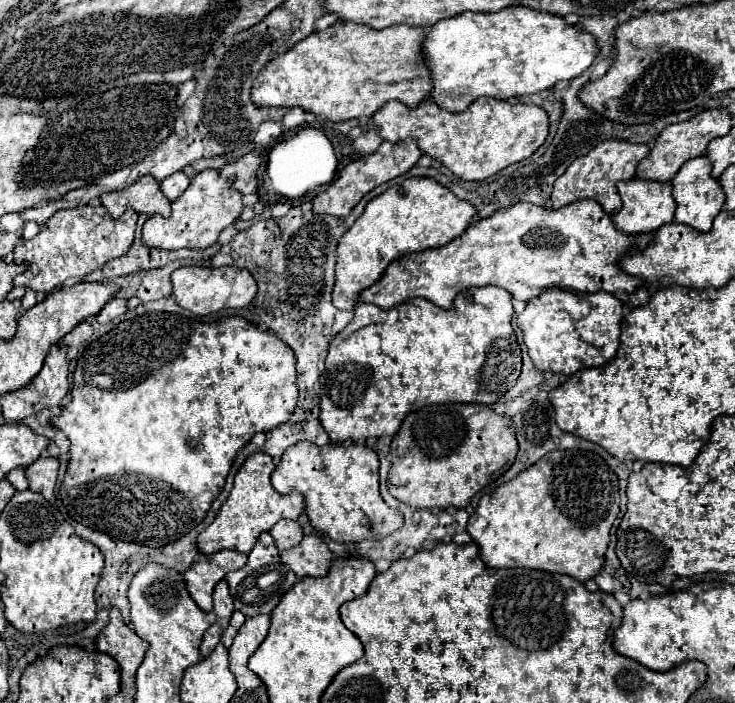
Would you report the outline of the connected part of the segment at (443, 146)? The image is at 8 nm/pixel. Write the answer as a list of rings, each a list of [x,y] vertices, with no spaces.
[[[478,98],[464,112],[452,114],[432,104],[432,100],[424,100],[412,110],[402,102],[388,102],[374,114],[364,134],[354,140],[354,150],[360,154],[374,154],[384,140],[400,142],[414,138],[424,154],[442,162],[458,178],[486,180],[502,168],[530,158],[544,144],[548,128],[548,114],[536,104],[508,104],[508,100]]]

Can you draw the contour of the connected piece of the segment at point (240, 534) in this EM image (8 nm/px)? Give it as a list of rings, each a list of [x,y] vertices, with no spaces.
[[[256,452],[244,462],[244,466],[234,478],[234,488],[228,500],[222,504],[214,522],[198,536],[200,552],[214,554],[220,550],[236,550],[236,552],[248,554],[256,538],[260,536],[260,532],[272,530],[272,526],[282,518],[296,520],[302,514],[304,496],[302,494],[286,494],[286,496],[278,494],[270,484],[272,470],[274,470],[274,462],[266,452]]]

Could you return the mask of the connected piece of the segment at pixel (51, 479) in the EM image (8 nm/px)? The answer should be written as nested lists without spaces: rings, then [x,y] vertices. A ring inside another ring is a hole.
[[[42,456],[34,464],[30,464],[26,470],[28,488],[42,494],[48,502],[54,502],[54,486],[56,486],[56,474],[58,474],[58,460],[52,456]]]

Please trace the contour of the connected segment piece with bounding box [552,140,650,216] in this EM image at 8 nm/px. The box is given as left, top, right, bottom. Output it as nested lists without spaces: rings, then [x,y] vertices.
[[[606,140],[606,142],[598,144],[598,148],[590,150],[586,156],[580,156],[578,160],[574,160],[570,164],[570,168],[566,170],[566,174],[562,174],[554,182],[552,208],[562,208],[570,202],[576,202],[576,200],[582,200],[582,198],[592,198],[604,208],[606,214],[614,216],[618,212],[618,208],[622,208],[620,196],[618,196],[618,190],[616,190],[616,182],[634,178],[638,162],[648,152],[650,152],[648,144],[632,144],[632,142],[624,142],[624,140]]]

